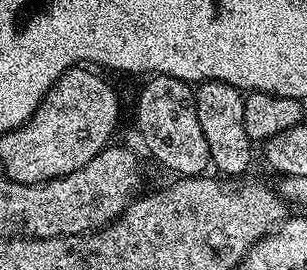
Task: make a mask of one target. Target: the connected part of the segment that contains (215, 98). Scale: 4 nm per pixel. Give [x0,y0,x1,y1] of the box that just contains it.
[195,79,254,177]

